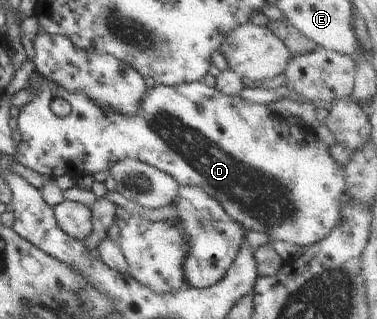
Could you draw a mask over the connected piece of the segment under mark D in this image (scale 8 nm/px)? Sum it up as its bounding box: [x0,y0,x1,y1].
[16,71,353,246]

